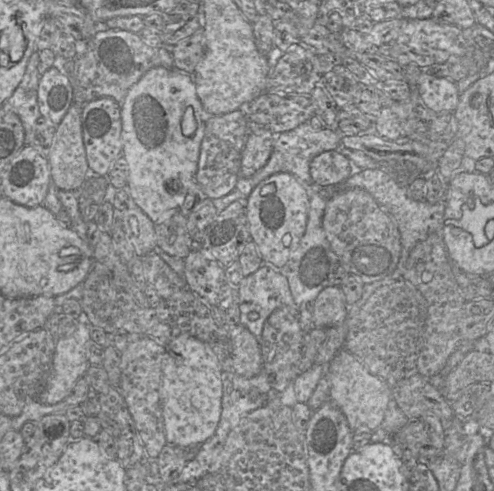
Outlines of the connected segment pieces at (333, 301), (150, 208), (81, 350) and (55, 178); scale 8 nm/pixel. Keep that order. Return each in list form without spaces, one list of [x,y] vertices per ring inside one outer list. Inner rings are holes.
[[[340,286],[326,287],[314,302],[313,327],[341,325],[347,315],[348,304]]]
[[[154,67],[148,70],[127,92],[121,104],[122,157],[127,162],[126,189],[138,208],[153,223],[165,218],[168,214],[179,211],[185,200],[187,190],[195,181],[201,143],[208,117],[198,98],[193,74],[178,71],[175,68]],[[170,181],[178,182],[182,187],[182,192],[170,194],[167,191],[167,184]]]
[[[76,322],[70,335],[56,341],[51,372],[37,400],[46,405],[63,401],[79,378],[85,375],[91,347],[87,322]]]
[[[72,102],[55,129],[47,157],[51,179],[59,190],[79,190],[90,173],[82,135],[82,107]]]

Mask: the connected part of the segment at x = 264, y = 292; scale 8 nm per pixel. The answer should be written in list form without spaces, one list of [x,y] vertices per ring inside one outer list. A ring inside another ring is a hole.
[[[264,264],[252,274],[243,277],[240,281],[237,286],[237,303],[240,307],[239,324],[246,327],[255,336],[260,346],[265,321],[273,311],[281,307],[287,307],[298,318],[299,310],[291,294],[286,276],[277,268],[270,268]],[[249,309],[253,313],[249,314]],[[247,312],[248,317],[251,318],[249,321],[247,320]]]

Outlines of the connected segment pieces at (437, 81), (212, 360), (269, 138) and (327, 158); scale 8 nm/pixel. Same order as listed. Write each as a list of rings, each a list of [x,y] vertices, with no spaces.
[[[422,72],[416,89],[426,107],[436,113],[454,113],[458,106],[460,94],[453,81]]]
[[[181,334],[166,345],[159,398],[167,443],[187,448],[214,435],[222,411],[222,369],[209,344]]]
[[[262,127],[249,133],[242,152],[240,177],[250,177],[269,160],[276,135]]]
[[[335,150],[315,156],[310,163],[311,178],[316,185],[322,187],[340,184],[355,171],[353,163]]]

